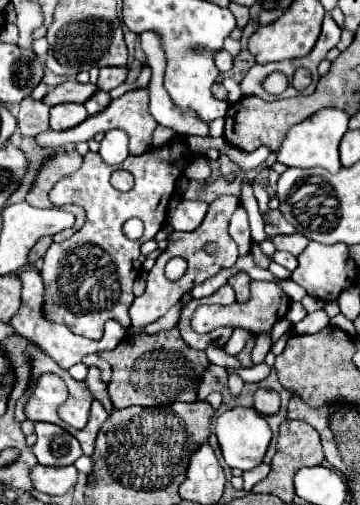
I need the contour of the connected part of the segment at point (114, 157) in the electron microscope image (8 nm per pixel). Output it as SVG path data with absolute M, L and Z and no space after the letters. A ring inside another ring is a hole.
M110 130L106 132L104 140L100 142L100 158L106 164L120 164L128 158L128 138L122 134L122 130Z

